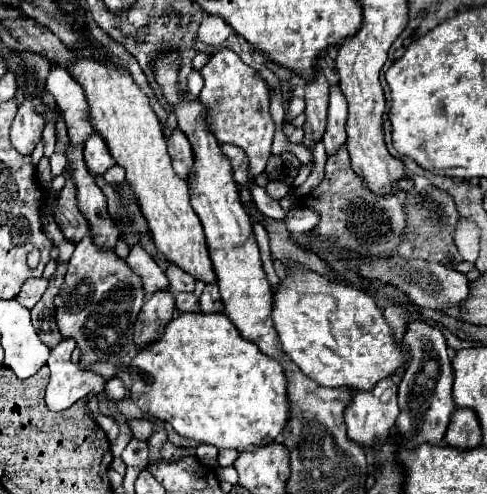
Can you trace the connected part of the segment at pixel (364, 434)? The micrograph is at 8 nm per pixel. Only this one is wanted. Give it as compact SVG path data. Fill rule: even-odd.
M387 377L387 379L379 381L369 391L355 391L355 395L351 397L351 403L345 407L347 435L355 443L365 445L365 447L371 447L375 443L375 439L383 441L389 435L391 427L395 425L397 415L399 415L399 407L397 407L397 385L391 381L391 377Z

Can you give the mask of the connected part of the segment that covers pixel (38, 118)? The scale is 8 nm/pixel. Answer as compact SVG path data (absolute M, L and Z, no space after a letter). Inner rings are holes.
M25 95L23 103L17 109L15 121L11 125L11 143L23 155L33 153L33 147L39 141L43 125L45 125L43 113L37 111L39 103L41 103L39 97Z

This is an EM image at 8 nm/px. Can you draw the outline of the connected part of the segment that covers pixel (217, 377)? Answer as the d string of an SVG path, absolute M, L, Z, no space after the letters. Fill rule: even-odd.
M177 313L167 323L161 339L135 353L129 361L129 373L133 377L131 401L143 413L169 423L181 437L197 443L245 451L277 439L287 421L287 381L281 363L261 353L255 343L243 339L223 313Z

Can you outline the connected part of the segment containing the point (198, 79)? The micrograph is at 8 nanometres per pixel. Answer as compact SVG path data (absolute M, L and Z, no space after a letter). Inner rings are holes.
M193 69L187 77L187 95L189 95L189 99L197 99L201 87L203 87L203 77L197 69Z

